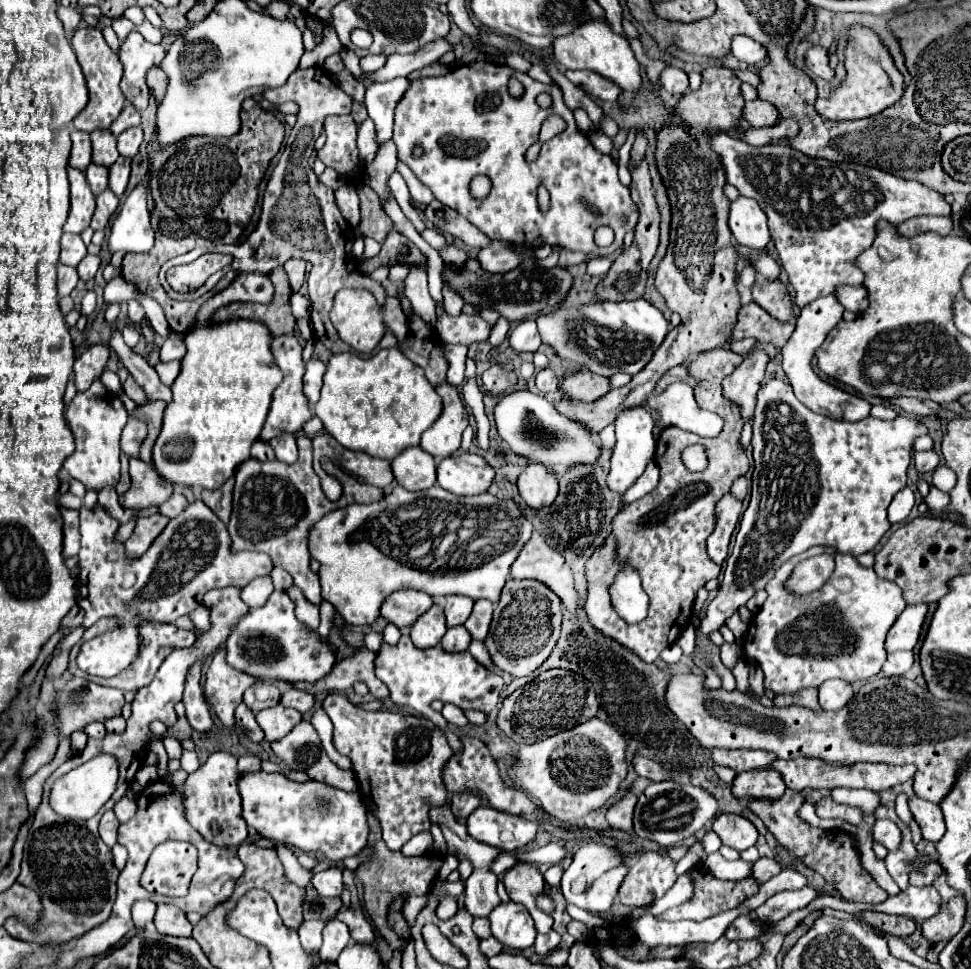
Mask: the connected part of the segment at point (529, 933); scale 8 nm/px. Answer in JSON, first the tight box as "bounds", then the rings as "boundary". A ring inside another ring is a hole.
{"bounds":[490,901,536,951],"boundary":[[[514,901],[500,903],[490,915],[490,923],[492,923],[492,935],[512,951],[532,947],[536,939],[534,921],[520,903]]]}

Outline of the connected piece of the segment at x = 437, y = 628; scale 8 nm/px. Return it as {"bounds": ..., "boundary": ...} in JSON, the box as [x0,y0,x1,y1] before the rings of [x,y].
{"bounds":[410,603,446,647],"boundary":[[[436,603],[432,605],[424,615],[418,617],[418,621],[410,627],[410,637],[416,647],[436,647],[440,639],[446,633],[446,617],[444,609]]]}

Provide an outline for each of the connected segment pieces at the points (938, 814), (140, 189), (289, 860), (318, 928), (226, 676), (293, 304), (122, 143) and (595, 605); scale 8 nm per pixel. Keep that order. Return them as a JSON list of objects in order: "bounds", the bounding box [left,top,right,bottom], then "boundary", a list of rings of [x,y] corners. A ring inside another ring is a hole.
[{"bounds":[910,797,946,841],"boundary":[[[912,797],[910,799],[910,811],[916,819],[916,823],[922,827],[922,837],[926,841],[940,841],[940,837],[944,837],[946,833],[946,825],[944,825],[944,815],[942,809],[930,801],[924,801],[920,797]]]},{"bounds":[108,169,154,253],"boundary":[[[150,169],[146,171],[142,183],[126,197],[118,217],[112,223],[112,233],[108,239],[110,251],[144,253],[154,245],[154,229],[150,225],[150,211],[146,199],[146,181],[150,181]]]},{"bounds":[276,843,313,888],"boundary":[[[277,843],[276,851],[287,879],[299,887],[305,888],[313,877],[311,870],[302,867],[297,856],[286,845]]]},{"bounds":[298,921,324,951],"boundary":[[[304,921],[298,927],[298,935],[300,941],[304,945],[304,949],[308,951],[318,951],[322,945],[322,929],[324,929],[324,921]]]},{"bounds":[204,645,260,727],"boundary":[[[224,645],[214,653],[212,663],[206,673],[204,683],[204,697],[210,705],[210,709],[216,713],[216,717],[226,727],[234,727],[234,709],[242,701],[242,693],[260,679],[248,677],[246,673],[240,673],[238,669],[230,669],[226,657],[224,657]]]},{"bounds":[290,292,310,319],"boundary":[[[295,292],[291,295],[290,308],[291,313],[296,319],[309,317],[310,315],[310,301],[299,292]]]},{"bounds":[118,127,142,157],"boundary":[[[132,127],[132,129],[126,129],[120,137],[118,137],[118,151],[120,155],[124,157],[134,157],[138,153],[142,145],[142,129],[140,127]]]},{"bounds":[586,349,750,663],"boundary":[[[712,349],[712,351],[704,351],[704,353],[698,353],[690,365],[688,365],[688,375],[694,377],[698,381],[696,385],[696,399],[698,399],[698,405],[702,409],[708,409],[708,411],[714,411],[718,413],[722,419],[724,419],[724,429],[718,437],[714,439],[706,439],[706,437],[700,437],[700,435],[694,435],[694,433],[688,433],[688,431],[682,431],[682,429],[676,429],[676,427],[666,427],[662,429],[660,437],[658,437],[658,445],[656,445],[656,453],[654,453],[654,461],[658,463],[660,467],[660,481],[658,481],[658,487],[644,495],[642,499],[634,501],[632,505],[624,507],[612,521],[612,529],[610,529],[610,535],[604,539],[604,545],[600,545],[600,549],[596,549],[596,553],[592,553],[592,559],[588,559],[588,565],[586,565],[586,583],[588,583],[588,597],[586,597],[586,613],[588,613],[588,621],[592,625],[594,631],[598,631],[600,635],[624,645],[628,651],[636,653],[644,663],[654,663],[658,661],[660,657],[660,651],[670,647],[680,635],[682,631],[690,625],[690,619],[692,619],[692,605],[694,605],[694,599],[696,599],[696,591],[700,587],[706,585],[708,579],[714,579],[720,575],[720,565],[712,563],[708,559],[708,553],[706,553],[706,537],[712,533],[714,529],[714,521],[716,521],[716,515],[714,515],[714,505],[718,503],[718,499],[732,487],[732,481],[740,475],[744,475],[750,467],[750,461],[744,453],[744,449],[740,447],[740,433],[742,433],[742,427],[744,427],[744,417],[740,417],[740,409],[736,409],[736,405],[732,405],[728,399],[722,397],[722,379],[726,375],[730,375],[738,363],[742,361],[744,357],[730,351],[730,349]],[[694,443],[700,443],[708,449],[708,459],[710,459],[710,465],[702,471],[702,473],[692,473],[684,467],[682,459],[680,459],[680,453],[684,447],[688,445],[694,445]],[[622,563],[628,563],[632,565],[640,579],[642,579],[642,589],[648,593],[650,597],[650,605],[648,605],[648,617],[636,625],[628,625],[612,607],[612,599],[610,599],[610,585],[614,583],[614,575],[620,571],[620,565]]]}]

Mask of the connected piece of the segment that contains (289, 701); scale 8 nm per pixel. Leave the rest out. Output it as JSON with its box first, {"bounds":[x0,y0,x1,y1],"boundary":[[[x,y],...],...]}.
{"bounds":[280,689,314,713],"boundary":[[[288,689],[288,691],[282,693],[280,703],[284,707],[292,707],[300,713],[308,713],[314,707],[314,695],[306,693],[306,691],[300,691],[300,689]]]}

